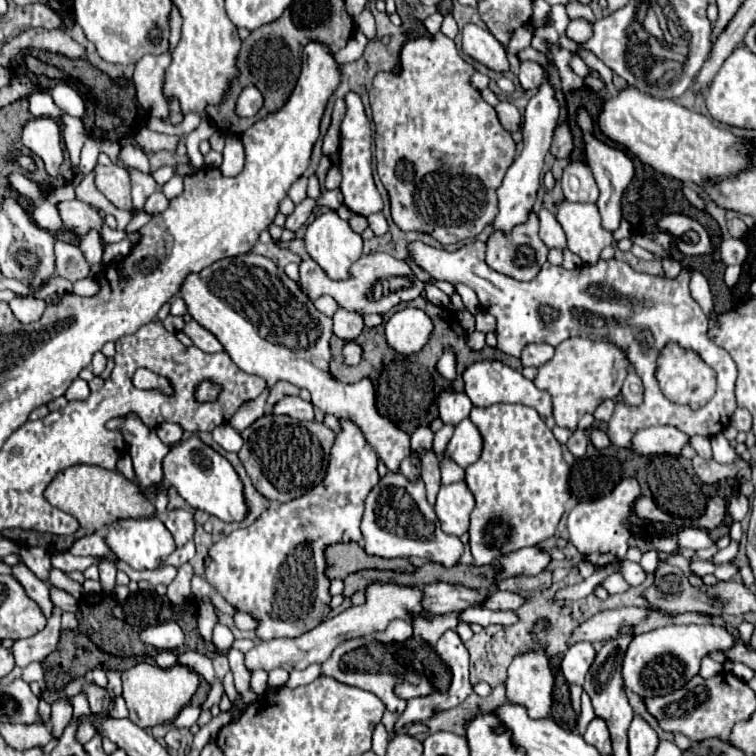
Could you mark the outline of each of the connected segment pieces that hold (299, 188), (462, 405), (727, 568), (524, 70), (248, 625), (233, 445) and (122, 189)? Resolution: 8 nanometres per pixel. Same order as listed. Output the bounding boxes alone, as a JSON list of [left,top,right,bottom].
[[289,175,307,203],[439,389,473,427],[715,559,739,581],[519,61,543,91],[233,611,257,631],[213,423,243,451],[95,165,131,209]]

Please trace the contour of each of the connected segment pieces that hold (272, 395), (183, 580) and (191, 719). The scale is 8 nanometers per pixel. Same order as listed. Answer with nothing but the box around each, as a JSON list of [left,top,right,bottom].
[[267,381,299,405],[167,565,193,605],[173,705,201,727]]

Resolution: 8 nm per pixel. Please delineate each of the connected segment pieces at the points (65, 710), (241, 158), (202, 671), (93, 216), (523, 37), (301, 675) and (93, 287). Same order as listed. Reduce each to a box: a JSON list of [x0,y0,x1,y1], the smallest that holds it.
[[51,695,73,737],[219,135,245,177],[179,651,215,683],[57,199,103,237],[507,25,531,57],[285,665,321,687],[73,279,97,297]]

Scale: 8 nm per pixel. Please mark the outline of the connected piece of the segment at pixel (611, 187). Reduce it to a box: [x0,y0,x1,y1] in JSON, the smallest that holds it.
[577,109,633,231]

